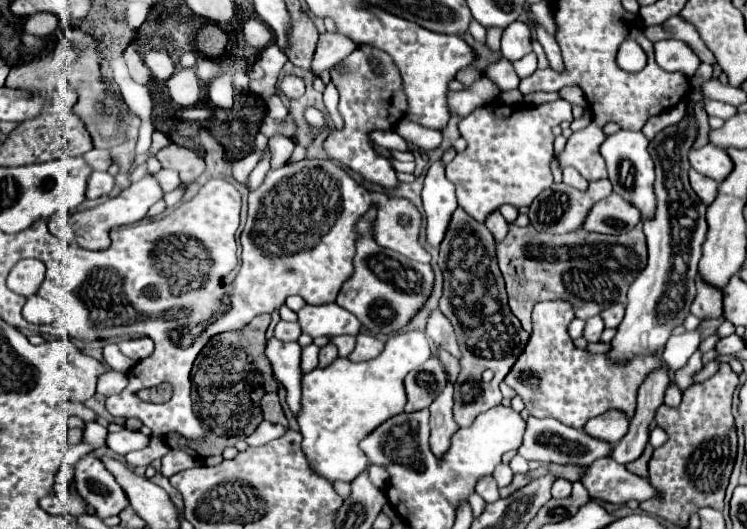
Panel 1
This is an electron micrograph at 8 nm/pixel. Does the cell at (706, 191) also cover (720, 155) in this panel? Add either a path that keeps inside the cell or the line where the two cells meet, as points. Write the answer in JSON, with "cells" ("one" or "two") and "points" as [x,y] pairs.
{"cells":"two","points":[[691,168],[710,179],[714,179],[719,184]]}

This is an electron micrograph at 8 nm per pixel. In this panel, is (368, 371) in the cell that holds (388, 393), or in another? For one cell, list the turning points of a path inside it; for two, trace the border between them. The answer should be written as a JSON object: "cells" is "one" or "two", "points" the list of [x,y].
{"cells":"one","points":[[375,382]]}

